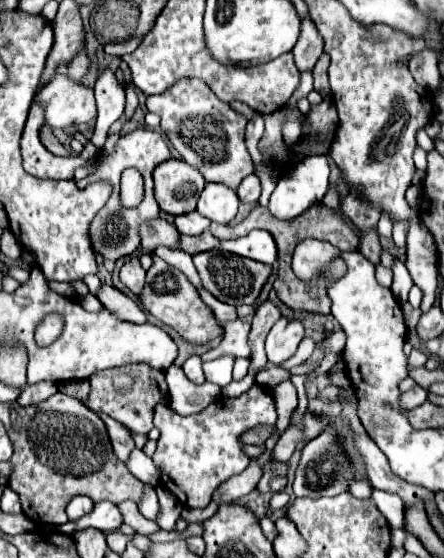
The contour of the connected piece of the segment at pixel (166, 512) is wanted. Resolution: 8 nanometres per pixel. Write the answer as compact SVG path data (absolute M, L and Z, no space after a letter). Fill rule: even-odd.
M160 485L157 488L157 496L159 496L159 504L161 504L161 512L159 512L159 518L157 518L157 524L163 528L163 530L173 530L175 528L175 522L179 518L179 511L182 511L183 505L175 496L167 490L164 486Z

